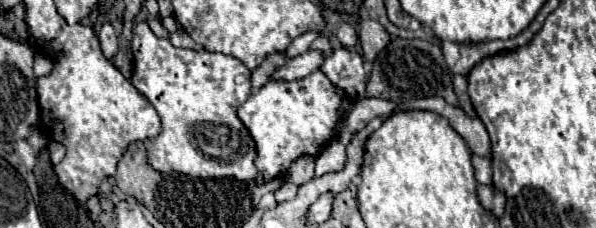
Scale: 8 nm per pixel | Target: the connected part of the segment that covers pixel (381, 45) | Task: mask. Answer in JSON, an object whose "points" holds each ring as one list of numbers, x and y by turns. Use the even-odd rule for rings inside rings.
{"points":[[374,20,360,22,360,44,362,44,362,58,366,64,372,64,376,56,390,44,390,34]]}

